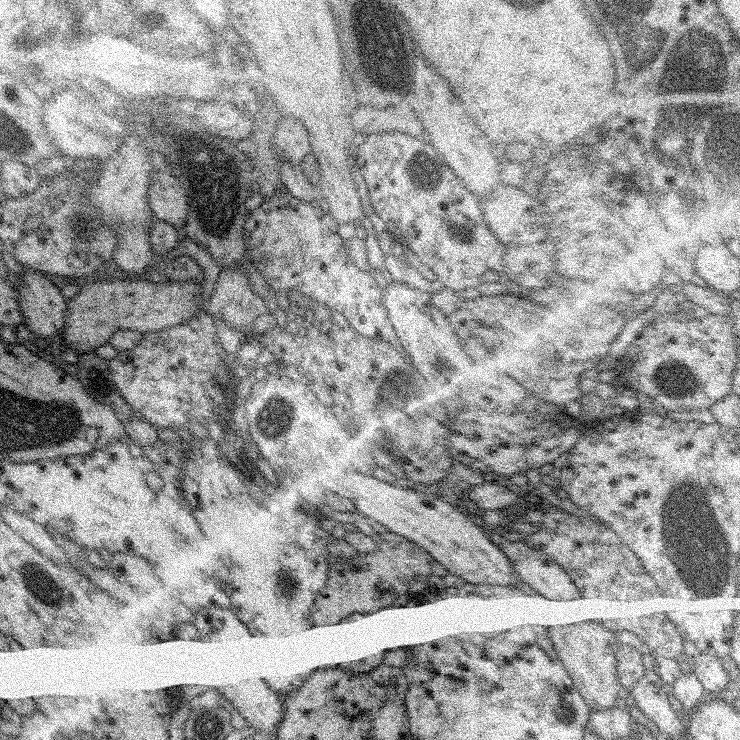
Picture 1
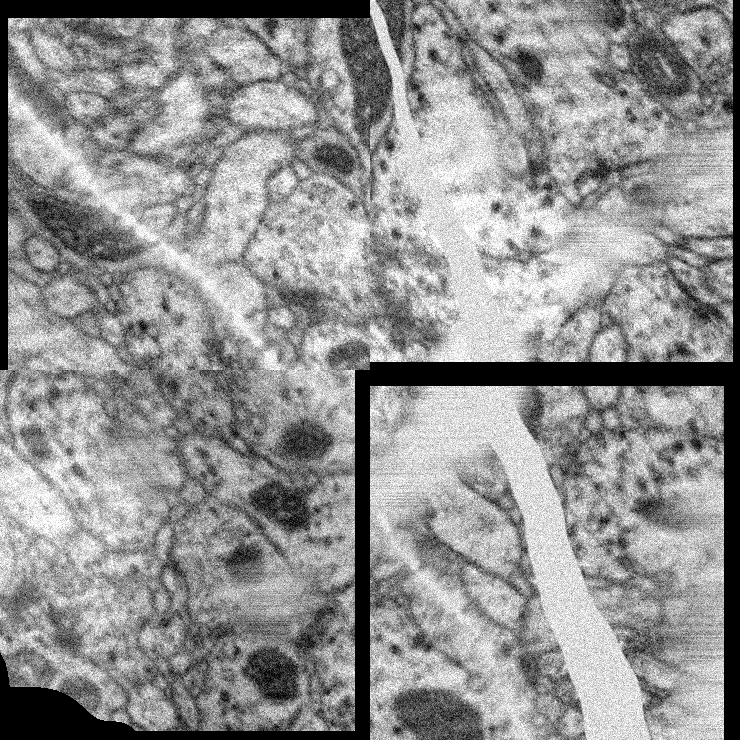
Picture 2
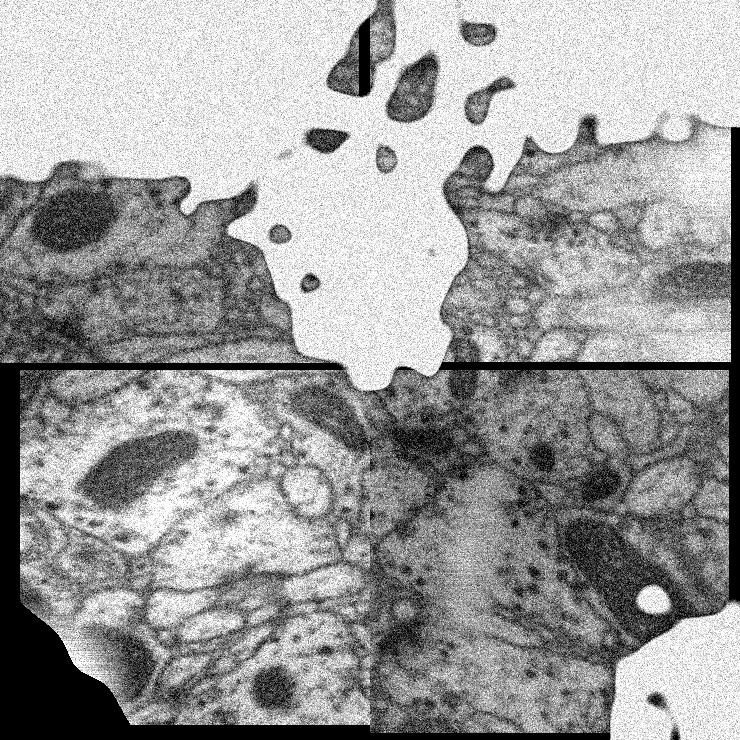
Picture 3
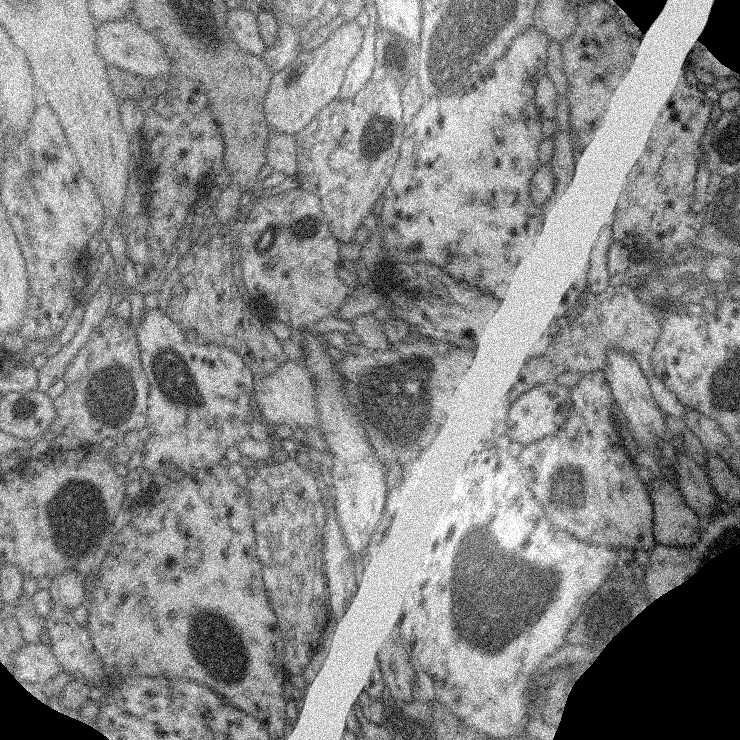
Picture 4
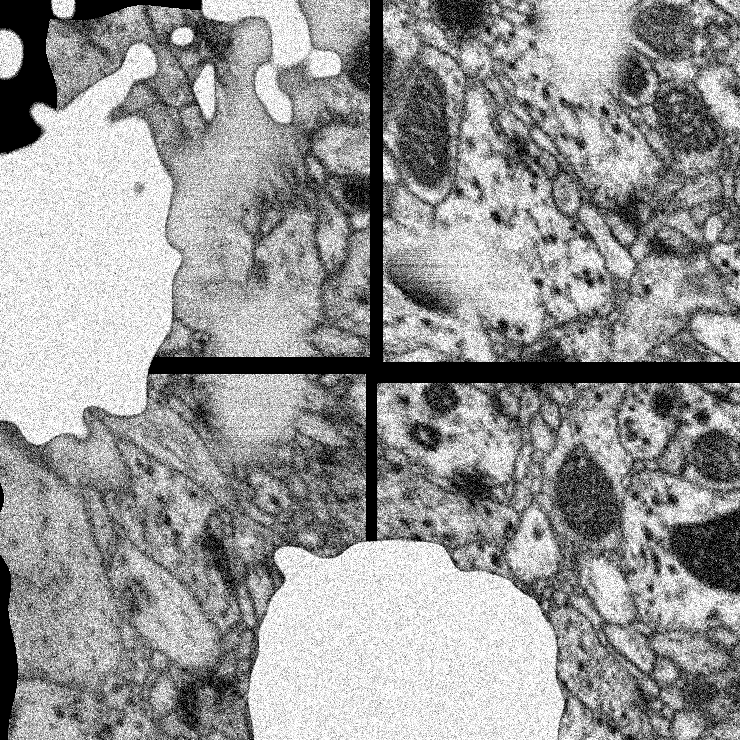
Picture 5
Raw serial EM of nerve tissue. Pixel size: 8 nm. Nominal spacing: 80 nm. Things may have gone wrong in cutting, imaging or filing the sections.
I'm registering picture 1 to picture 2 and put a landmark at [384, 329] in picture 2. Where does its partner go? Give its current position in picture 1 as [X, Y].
[264, 465]

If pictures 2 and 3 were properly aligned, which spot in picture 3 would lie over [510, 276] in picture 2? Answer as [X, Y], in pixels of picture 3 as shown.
[401, 506]

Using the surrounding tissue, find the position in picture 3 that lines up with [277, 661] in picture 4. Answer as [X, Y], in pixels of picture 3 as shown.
[52, 278]

